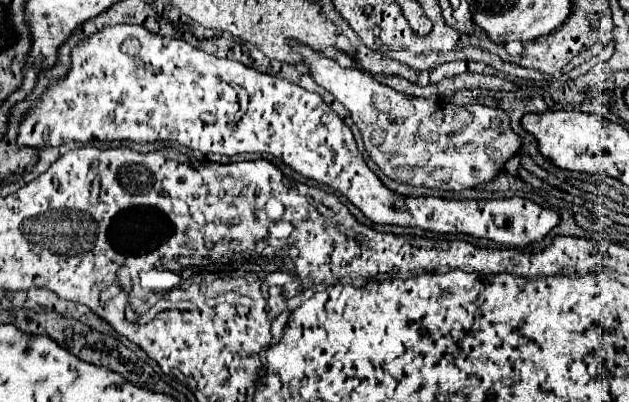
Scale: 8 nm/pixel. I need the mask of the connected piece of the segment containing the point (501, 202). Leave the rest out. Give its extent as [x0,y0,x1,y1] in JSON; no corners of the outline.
[19,25,559,247]

